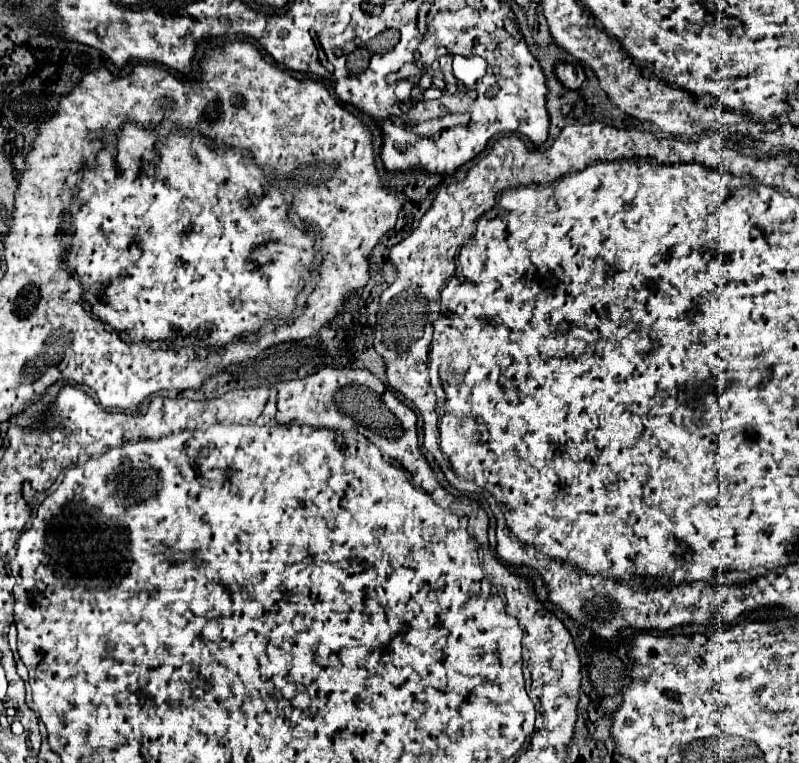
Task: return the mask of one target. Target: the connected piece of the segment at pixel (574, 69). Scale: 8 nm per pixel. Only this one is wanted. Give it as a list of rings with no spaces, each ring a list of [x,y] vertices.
[[[561,62],[555,66],[555,74],[569,90],[577,90],[585,80],[585,72],[581,64],[563,64]]]

